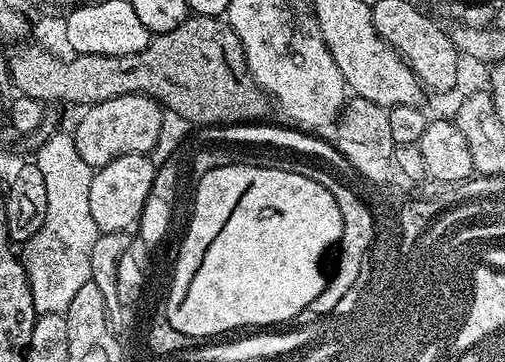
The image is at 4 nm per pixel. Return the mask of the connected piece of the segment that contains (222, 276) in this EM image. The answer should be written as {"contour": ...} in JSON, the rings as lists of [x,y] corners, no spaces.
{"contour":[[[222,166],[214,167],[206,172],[200,182],[195,183],[192,219],[188,222],[188,231],[184,234],[184,243],[176,254],[176,263],[171,267],[174,272],[174,288],[172,289],[172,323],[178,333],[199,340],[212,340],[224,336],[227,330],[236,330],[240,325],[254,326],[250,328],[272,328],[275,322],[288,324],[295,314],[303,315],[319,299],[326,290],[326,274],[320,271],[320,257],[328,249],[335,247],[343,234],[343,216],[331,192],[320,180],[308,179],[294,172],[278,171],[274,168],[252,166]]]}

